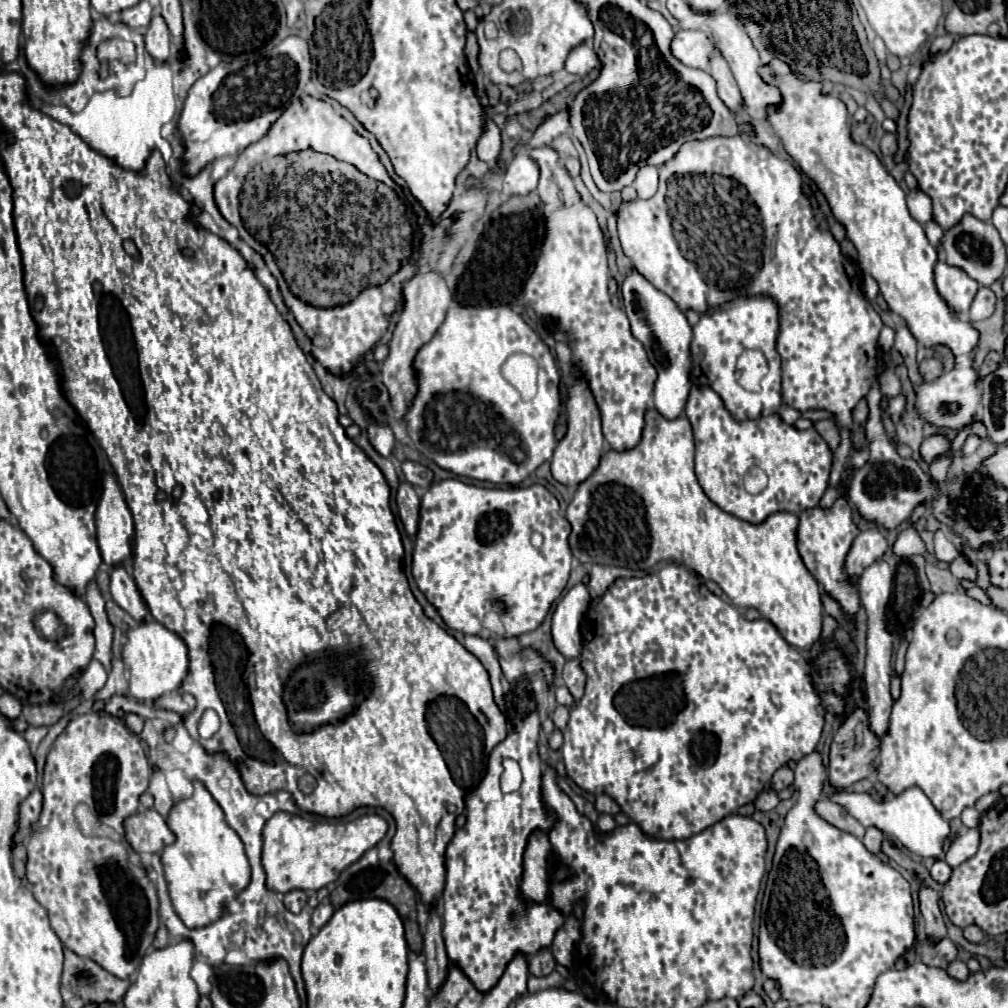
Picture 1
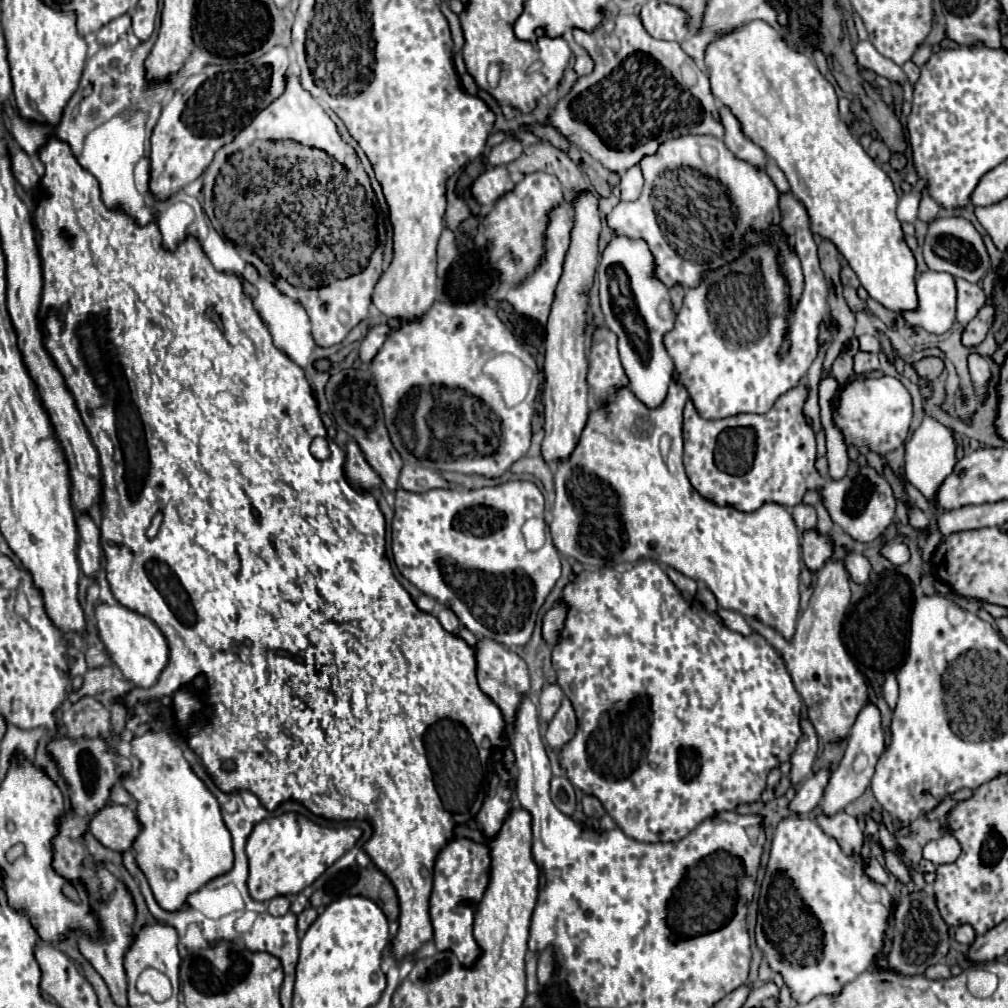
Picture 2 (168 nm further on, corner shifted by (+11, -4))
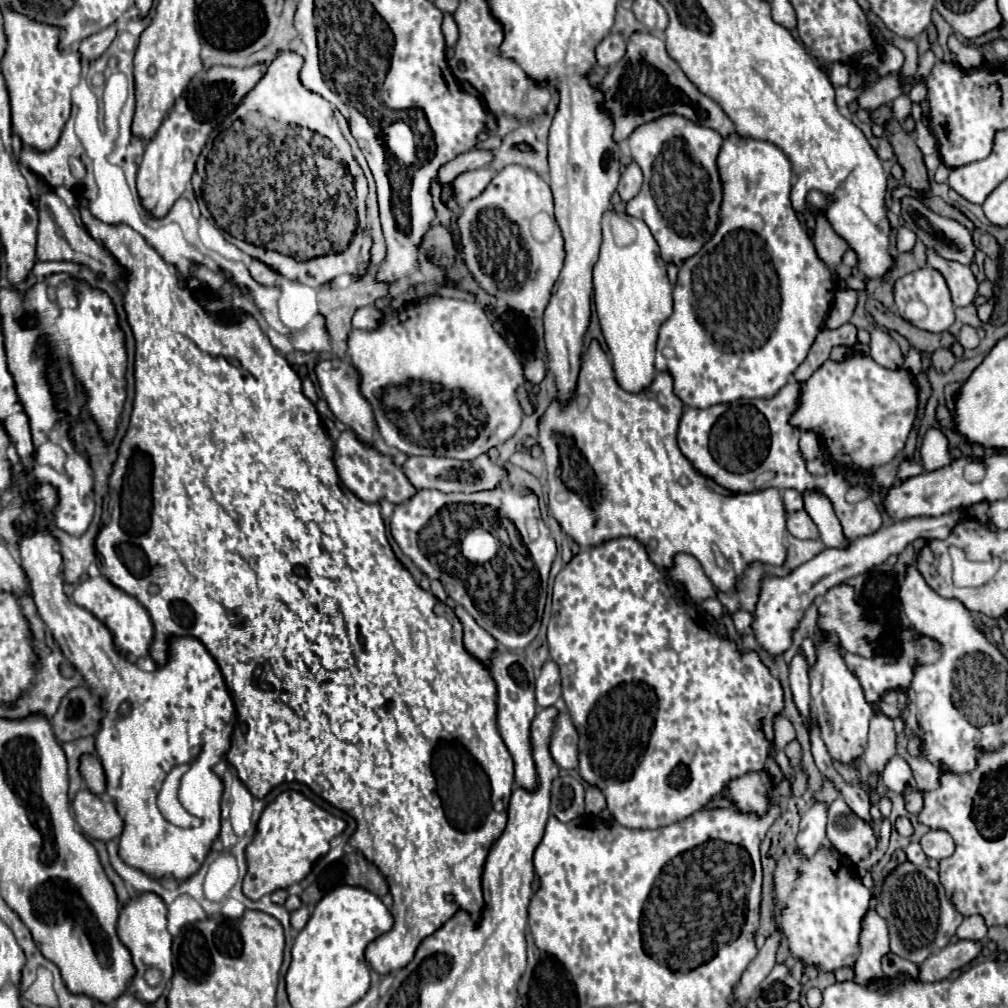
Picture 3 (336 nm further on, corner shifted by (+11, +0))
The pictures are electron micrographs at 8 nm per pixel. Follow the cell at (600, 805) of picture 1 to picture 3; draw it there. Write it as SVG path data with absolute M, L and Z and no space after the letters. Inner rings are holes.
M591 786L587 792L585 792L585 806L587 806L587 812L597 816L603 808L605 808L605 796L601 794L599 788Z

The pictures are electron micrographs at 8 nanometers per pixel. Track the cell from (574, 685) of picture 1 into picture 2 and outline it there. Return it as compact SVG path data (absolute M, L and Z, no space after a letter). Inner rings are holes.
M563 698L561 708L557 710L555 718L549 722L549 730L545 734L547 744L553 750L559 750L563 744L567 744L573 738L575 728L577 728L577 720L575 720L573 706L571 706L571 702L567 698Z

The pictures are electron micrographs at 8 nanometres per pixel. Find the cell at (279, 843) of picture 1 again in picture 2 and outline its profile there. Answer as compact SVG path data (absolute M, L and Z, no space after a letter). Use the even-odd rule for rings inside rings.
M293 814L271 816L261 820L247 840L251 898L265 902L275 896L295 896L303 892L349 848L353 848L361 836L363 832L355 826L321 828L315 822L303 820Z

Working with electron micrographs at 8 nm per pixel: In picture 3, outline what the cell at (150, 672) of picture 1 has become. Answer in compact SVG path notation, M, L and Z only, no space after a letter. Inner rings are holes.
M93 576L83 582L79 582L73 590L73 600L81 608L95 614L115 636L115 646L123 654L131 654L135 658L141 658L149 652L149 644L153 640L153 624L147 614L147 610L127 592L113 586L105 576Z

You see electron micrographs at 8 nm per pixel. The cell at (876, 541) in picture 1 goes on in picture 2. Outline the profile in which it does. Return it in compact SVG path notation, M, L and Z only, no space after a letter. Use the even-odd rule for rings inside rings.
M829 560L817 576L811 602L807 610L799 618L799 628L791 640L783 640L783 636L759 620L751 620L753 628L767 638L767 642L781 654L791 674L791 680L797 692L803 698L807 708L807 718L815 726L817 734L823 740L835 742L849 734L851 726L859 710L869 700L869 688L863 676L857 672L853 660L849 658L843 642L841 642L841 622L845 610L849 606L851 590L849 590L849 572L845 568L845 560Z

